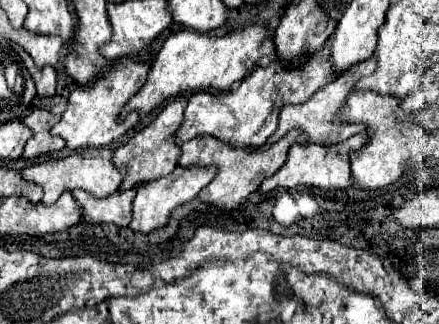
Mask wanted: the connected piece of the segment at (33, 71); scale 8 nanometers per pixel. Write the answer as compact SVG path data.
M21 48L21 52L19 52L19 56L21 56L23 64L27 66L29 74L31 74L33 80L35 80L37 96L55 96L55 90L57 90L57 74L55 74L55 70L53 70L51 66L47 66L47 68L37 68L37 66L33 64L31 56L29 56L23 48Z

